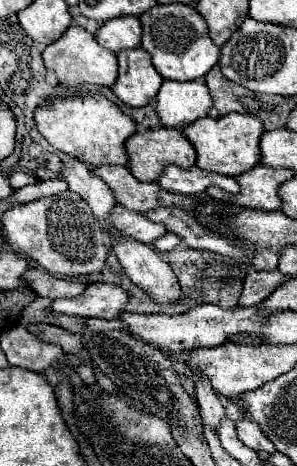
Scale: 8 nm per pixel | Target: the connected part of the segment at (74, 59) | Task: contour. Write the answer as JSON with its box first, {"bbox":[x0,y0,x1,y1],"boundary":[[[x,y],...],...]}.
{"bbox":[43,26,117,94],"boundary":[[[69,26],[67,32],[43,50],[45,68],[55,72],[61,86],[71,88],[77,94],[85,94],[93,86],[111,86],[117,80],[117,56],[97,44],[95,36],[81,26]]]}

